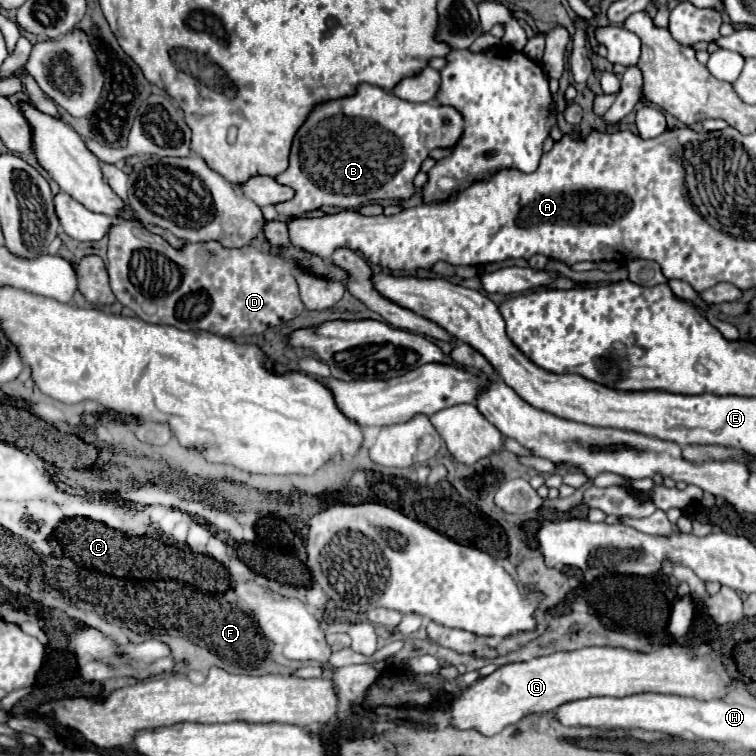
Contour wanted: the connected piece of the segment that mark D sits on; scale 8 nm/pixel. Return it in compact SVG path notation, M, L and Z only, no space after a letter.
M116 223L108 241L108 277L116 299L130 307L142 321L172 325L182 331L208 331L222 337L244 337L264 333L268 327L290 321L302 313L304 305L298 297L298 285L292 275L292 265L280 253L264 251L262 247L224 249L220 243L188 243L184 251L172 251L156 235L148 235L136 223Z

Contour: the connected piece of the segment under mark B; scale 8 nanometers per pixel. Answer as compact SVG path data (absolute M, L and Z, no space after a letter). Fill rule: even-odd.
M360 83L354 95L318 103L296 131L290 165L276 177L296 191L288 203L278 203L280 215L298 215L320 207L356 209L368 201L410 199L412 179L436 147L452 145L462 131L462 119L452 107L410 103L382 87Z

